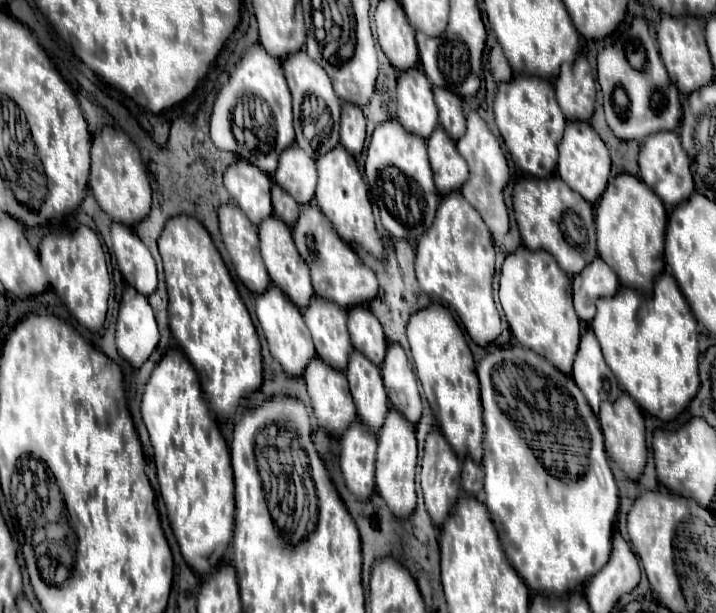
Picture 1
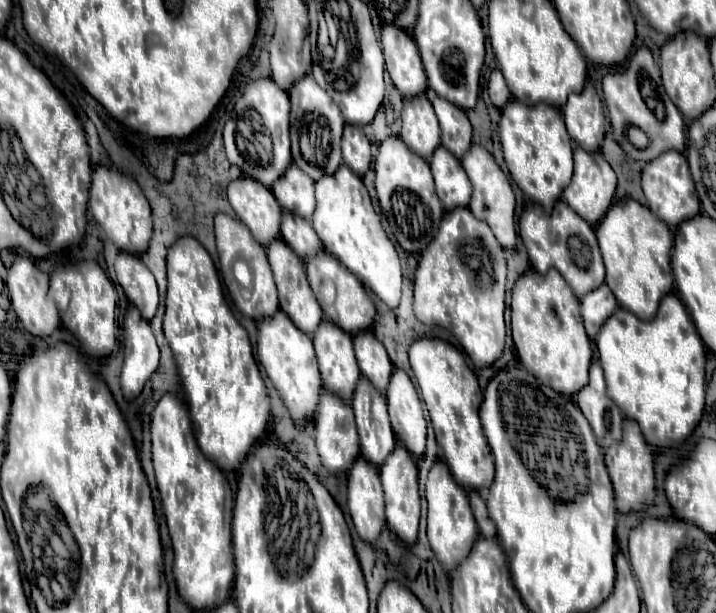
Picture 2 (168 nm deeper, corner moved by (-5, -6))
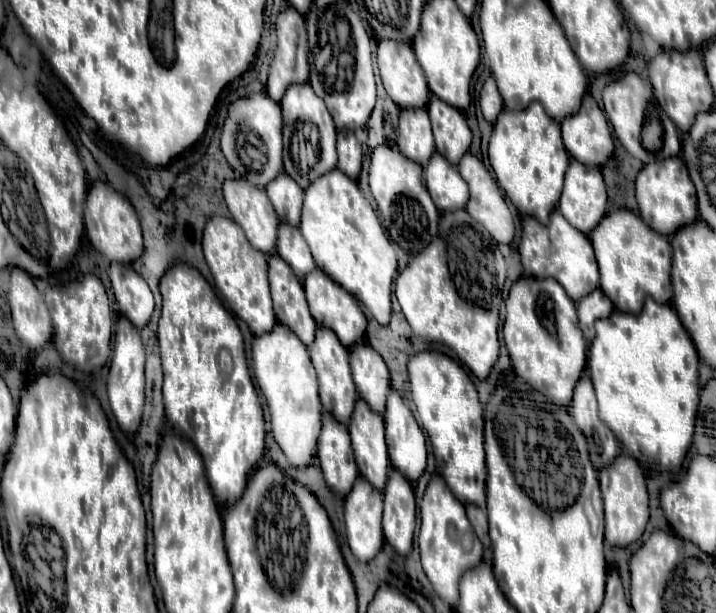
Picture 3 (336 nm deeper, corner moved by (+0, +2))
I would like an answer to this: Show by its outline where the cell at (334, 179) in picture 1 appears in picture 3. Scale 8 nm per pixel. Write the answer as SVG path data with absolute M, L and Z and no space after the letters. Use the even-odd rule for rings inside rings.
M333 169L319 179L315 179L305 189L305 203L303 203L303 215L301 215L301 233L307 239L313 259L319 269L323 269L331 279L335 279L339 285L343 285L349 293L353 293L381 323L387 325L389 317L392 316L391 285L397 275L397 257L395 257L395 246L389 239L381 221L365 195L361 193L357 181L349 179L343 171Z

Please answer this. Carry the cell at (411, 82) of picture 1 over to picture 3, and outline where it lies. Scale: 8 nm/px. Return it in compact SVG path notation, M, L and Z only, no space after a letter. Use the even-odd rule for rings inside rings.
M425 107L401 109L397 127L397 147L405 157L413 159L415 163L421 163L423 167L431 159L435 143Z

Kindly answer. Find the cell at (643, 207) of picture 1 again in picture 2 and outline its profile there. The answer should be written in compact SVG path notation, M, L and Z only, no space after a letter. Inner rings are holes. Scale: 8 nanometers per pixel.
M624 197L618 199L604 221L596 227L598 245L606 265L606 285L614 291L620 307L626 307L640 319L652 319L658 311L662 297L674 291L674 277L670 267L672 233L652 215L652 211L638 201Z

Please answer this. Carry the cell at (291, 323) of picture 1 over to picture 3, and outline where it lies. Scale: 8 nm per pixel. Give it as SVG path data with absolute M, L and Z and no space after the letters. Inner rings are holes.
M283 323L253 339L253 373L263 391L271 415L273 435L293 467L305 467L315 459L317 435L321 429L321 399L317 395L317 373L313 371L307 347Z

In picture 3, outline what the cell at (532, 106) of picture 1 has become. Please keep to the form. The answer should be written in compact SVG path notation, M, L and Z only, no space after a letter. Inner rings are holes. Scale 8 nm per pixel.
M531 103L529 107L519 109L519 111L509 111L509 109L501 111L501 115L497 117L497 121L493 125L493 135L489 141L489 163L493 167L499 187L503 189L507 199L513 201L517 211L521 215L533 215L541 223L547 223L549 213L555 209L557 199L561 195L563 177L565 177L565 171L569 165L569 153L567 153L565 145L561 143L559 123L545 113L541 103Z

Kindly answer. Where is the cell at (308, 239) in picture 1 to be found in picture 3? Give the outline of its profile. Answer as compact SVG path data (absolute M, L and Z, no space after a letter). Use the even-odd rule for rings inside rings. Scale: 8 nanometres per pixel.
M315 267L309 275L305 275L303 279L303 287L305 287L305 293L307 293L307 303L309 303L309 309L311 309L311 315L313 319L319 323L319 325L325 325L325 327L331 327L337 337L341 339L341 343L345 347L351 347L355 345L357 341L363 339L365 335L365 327L367 327L367 319L361 311L361 305L359 301L347 291L343 289L339 283L335 283L327 273L323 273L319 267Z

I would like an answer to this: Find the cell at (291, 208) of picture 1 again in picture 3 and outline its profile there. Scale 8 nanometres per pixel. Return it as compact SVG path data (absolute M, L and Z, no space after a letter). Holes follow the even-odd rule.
M289 223L279 225L279 239L277 239L277 253L291 265L295 275L303 279L309 271L315 269L315 261L311 255L311 249L301 235L299 227L293 227Z

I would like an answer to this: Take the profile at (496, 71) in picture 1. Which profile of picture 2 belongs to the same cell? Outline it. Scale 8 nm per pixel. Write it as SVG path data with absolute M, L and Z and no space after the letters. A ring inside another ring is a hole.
M496 69L492 71L490 75L490 81L488 81L488 95L490 95L490 101L494 107L502 109L508 101L510 101L510 91L506 87L506 81L502 77L502 73Z

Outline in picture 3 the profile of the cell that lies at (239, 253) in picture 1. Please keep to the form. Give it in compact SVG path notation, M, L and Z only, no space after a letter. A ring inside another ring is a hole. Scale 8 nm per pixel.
M213 215L207 221L203 235L203 253L215 279L215 287L219 289L231 311L239 319L243 319L255 335L271 331L277 319L273 315L273 303L267 283L267 255L261 255L261 251L253 249L251 243L245 239L241 227L237 227L233 219L223 215Z

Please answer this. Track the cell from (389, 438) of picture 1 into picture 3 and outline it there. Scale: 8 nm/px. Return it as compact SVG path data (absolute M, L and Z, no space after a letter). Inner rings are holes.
M397 469L389 471L389 479L383 489L383 533L385 541L399 553L407 555L413 545L415 533L415 493Z

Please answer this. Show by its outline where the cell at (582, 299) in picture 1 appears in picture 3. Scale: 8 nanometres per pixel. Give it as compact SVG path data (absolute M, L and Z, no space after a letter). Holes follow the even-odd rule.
M595 289L593 293L589 293L587 297L583 297L577 303L579 325L581 325L587 341L593 339L593 321L601 319L605 315L611 315L611 311L613 311L613 303L603 295L601 289Z

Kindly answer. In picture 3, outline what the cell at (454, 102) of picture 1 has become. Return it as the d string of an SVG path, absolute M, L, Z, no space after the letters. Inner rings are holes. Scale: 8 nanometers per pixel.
M431 95L427 103L427 111L433 123L437 151L441 151L449 163L457 165L461 155L465 155L471 145L471 129L465 117L459 113L459 109L437 99L435 95Z

